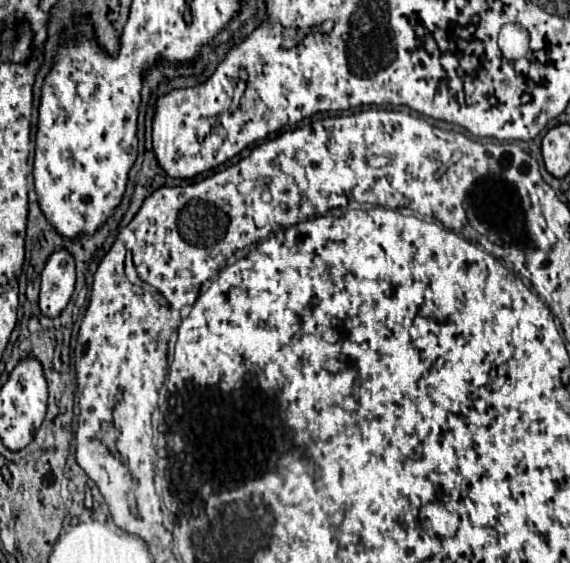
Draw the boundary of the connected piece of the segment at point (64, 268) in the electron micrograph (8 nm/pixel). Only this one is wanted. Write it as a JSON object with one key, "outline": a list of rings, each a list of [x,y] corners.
{"outline":[[[54,251],[42,271],[40,311],[44,317],[56,319],[66,309],[74,293],[74,259],[68,251]]]}

